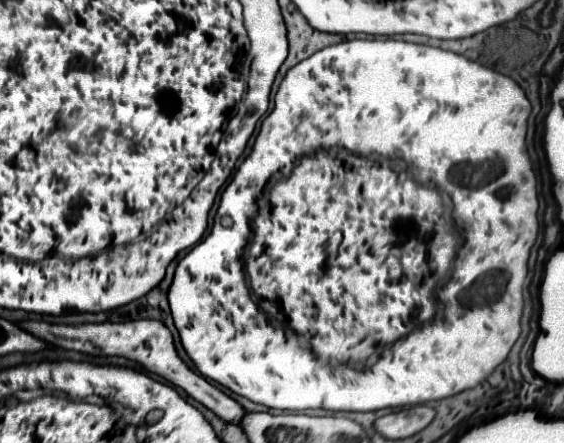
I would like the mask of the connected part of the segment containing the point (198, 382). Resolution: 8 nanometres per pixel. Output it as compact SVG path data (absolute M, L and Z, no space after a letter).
M137 319L137 321L127 321L127 323L81 323L81 325L53 325L53 323L45 323L45 321L19 321L17 327L31 333L33 337L37 337L49 345L61 347L61 349L73 349L73 351L81 351L81 353L89 353L89 355L119 355L119 357L137 361L147 371L157 373L163 379L167 379L169 383L187 391L193 399L203 403L207 409L211 409L215 415L219 415L227 423L239 425L247 413L235 399L231 399L229 395L225 395L223 391L219 391L217 387L207 383L205 377L193 373L179 359L175 345L173 345L173 337L161 321Z

